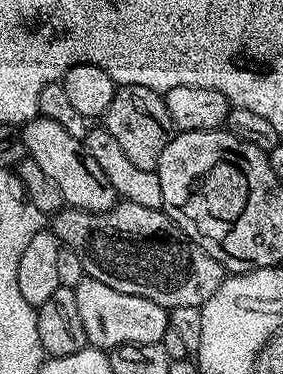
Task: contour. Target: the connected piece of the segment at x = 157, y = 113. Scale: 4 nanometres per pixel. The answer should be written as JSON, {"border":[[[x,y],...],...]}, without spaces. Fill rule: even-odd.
{"border":[[[123,85],[115,88],[112,103],[104,114],[104,127],[110,132],[112,139],[120,143],[124,155],[128,155],[128,159],[136,163],[136,167],[153,170],[157,170],[160,155],[164,147],[168,147],[171,137],[176,132],[172,115],[168,115],[163,94],[139,85]]]}

